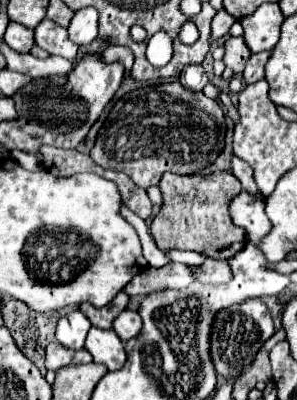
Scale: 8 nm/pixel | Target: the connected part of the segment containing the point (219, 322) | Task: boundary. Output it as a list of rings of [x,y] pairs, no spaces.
[[[247,299],[239,305],[221,309],[211,325],[211,335],[209,335],[209,353],[217,375],[225,377],[227,381],[235,381],[237,377],[241,377],[241,373],[251,367],[257,351],[273,335],[273,331],[275,329],[269,309],[259,299]]]

